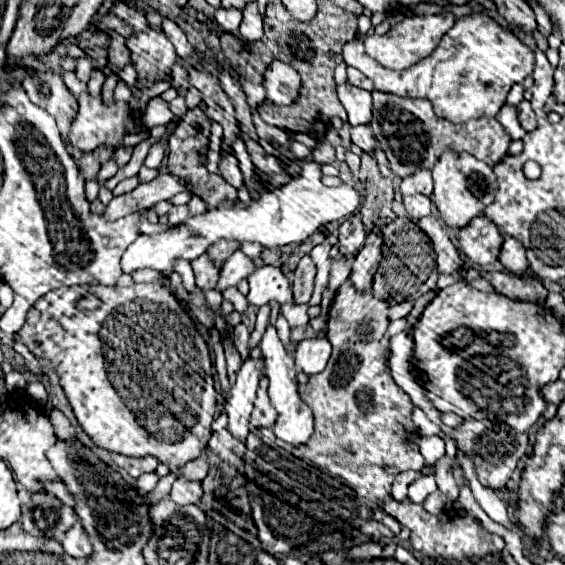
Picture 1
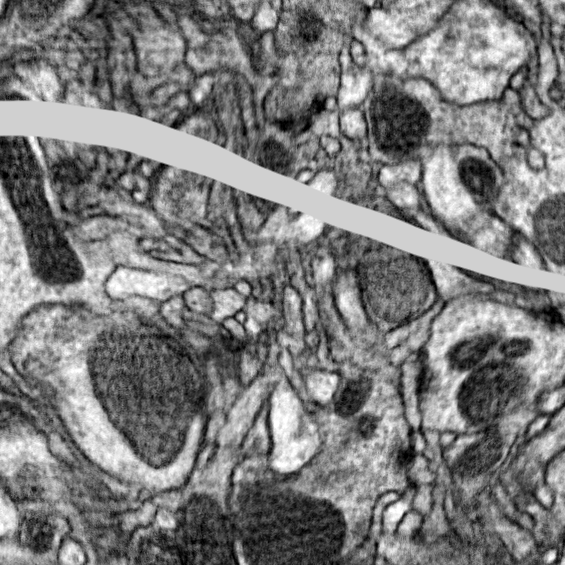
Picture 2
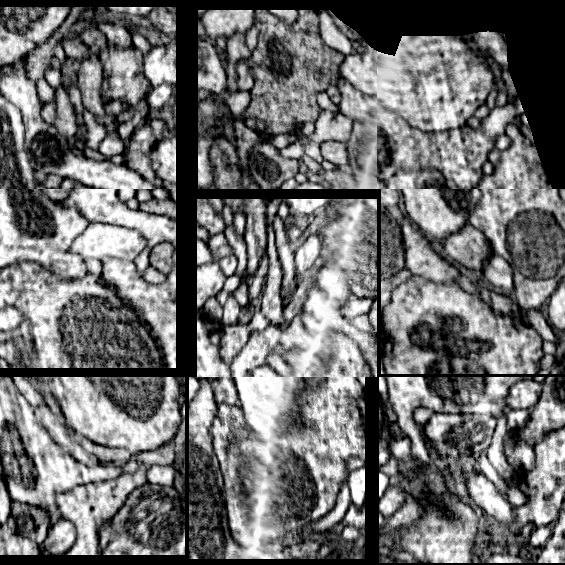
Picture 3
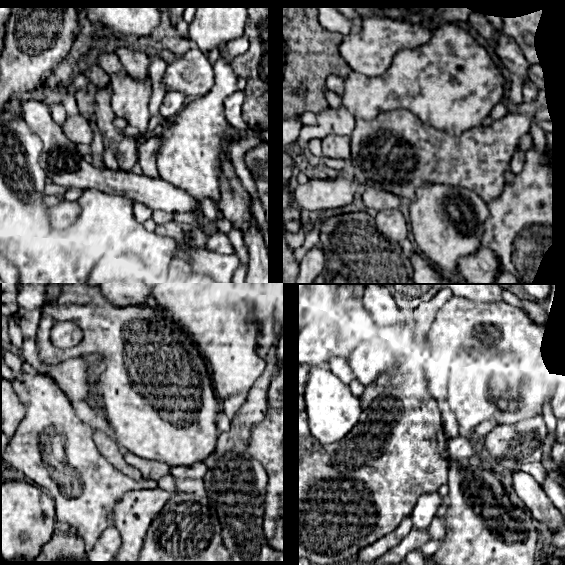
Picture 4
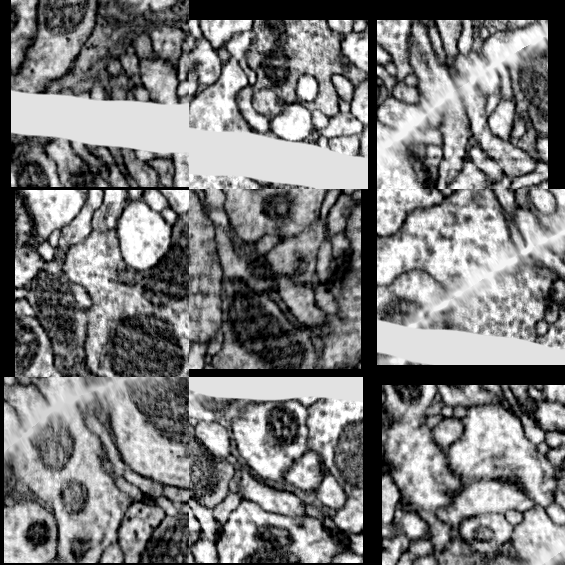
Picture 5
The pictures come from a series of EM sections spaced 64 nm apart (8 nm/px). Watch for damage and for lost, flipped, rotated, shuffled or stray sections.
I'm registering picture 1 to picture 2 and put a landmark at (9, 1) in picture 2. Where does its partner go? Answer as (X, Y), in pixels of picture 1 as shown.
(18, 22)

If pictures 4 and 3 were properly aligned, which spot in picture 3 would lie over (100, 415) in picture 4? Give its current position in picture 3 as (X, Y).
(53, 400)

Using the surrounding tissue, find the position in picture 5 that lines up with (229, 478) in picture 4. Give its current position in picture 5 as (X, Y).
(54, 295)

